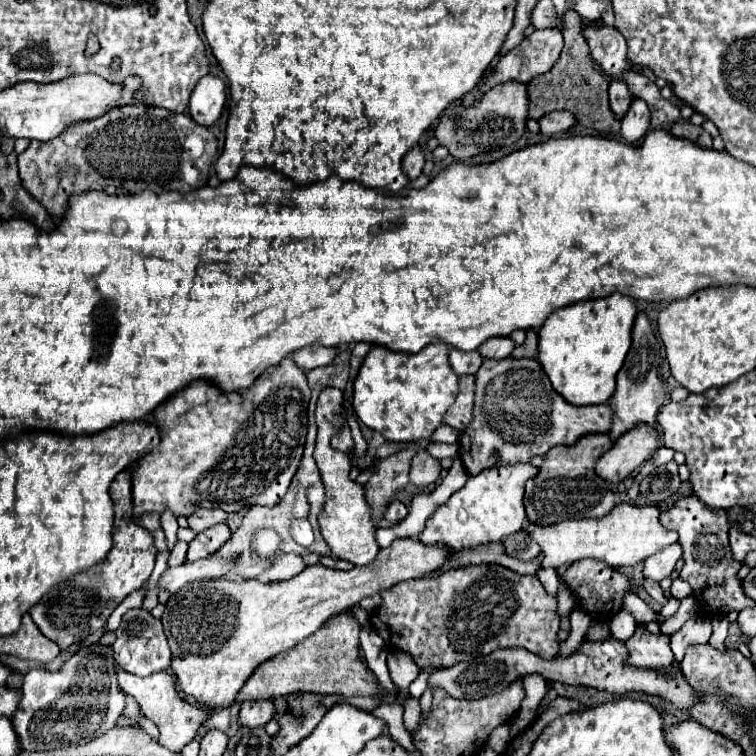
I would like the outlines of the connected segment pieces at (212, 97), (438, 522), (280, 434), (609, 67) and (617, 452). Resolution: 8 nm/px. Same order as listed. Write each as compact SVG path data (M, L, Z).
M205 75L191 93L189 117L203 127L211 127L221 115L225 99L225 83L219 77Z
M515 463L481 471L481 475L469 477L465 487L451 495L451 499L433 513L427 521L425 531L419 539L493 539L501 541L503 537L517 533L525 521L523 493L525 481L537 475L537 469L531 463Z
M285 357L281 359L281 363L277 367L269 367L265 369L257 379L255 383L245 389L245 391L237 391L237 393L223 393L219 391L217 387L213 387L211 383L207 381L193 381L189 383L187 387L183 387L181 391L177 391L175 395L171 395L167 401L163 401L157 409L153 409L153 413L147 417L147 423L155 425L161 433L161 443L157 449L149 451L145 457L141 457L135 465L135 469L131 471L131 483L133 483L133 515L141 515L141 513L149 513L149 511L155 511L155 513L163 513L165 509L169 509L175 517L189 517L193 513L193 509L199 505L199 507L221 507L223 511L227 513L237 513L241 509L247 509L247 507L253 507L253 505L277 505L287 489L289 489L289 483L291 483L291 477L295 475L297 467L299 467L299 461L301 461L301 455L303 455L303 447L305 447L305 431L307 431L307 419L305 419L305 413L307 413L307 403L309 403L309 387L307 387L307 379L305 379L305 373L301 369L297 369L297 365Z
M587 19L581 21L581 33L601 71L607 73L611 81L625 81L623 73L629 71L625 37L615 27L597 25L595 21Z
M639 425L621 435L615 445L605 455L601 455L595 465L595 473L609 483L619 483L627 479L643 461L651 459L657 445L657 429Z

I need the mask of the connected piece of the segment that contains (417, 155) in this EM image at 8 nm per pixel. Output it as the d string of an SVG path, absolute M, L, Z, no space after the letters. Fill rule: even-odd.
M415 145L415 147L403 157L403 171L407 173L407 177L409 177L411 181L421 175L423 163L425 163L425 151L423 151L421 145Z

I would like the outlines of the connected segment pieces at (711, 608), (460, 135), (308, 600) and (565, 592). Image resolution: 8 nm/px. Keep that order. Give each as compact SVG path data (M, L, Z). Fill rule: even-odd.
M683 497L671 509L661 513L661 525L665 529L673 529L679 533L679 543L683 547L685 565L679 573L679 579L691 585L691 595L701 603L701 611L707 615L727 615L731 611L743 611L745 607L755 607L753 599L749 599L741 587L741 579L737 579L737 571L741 567L739 561L733 559L729 547L729 523L727 513L723 509L711 509L705 503L697 501L697 497Z
M503 83L503 85L495 85L477 107L451 107L447 109L441 119L439 125L435 129L435 135L439 139L439 145L447 147L449 153L459 159L471 159L477 153L483 151L493 151L505 145L513 145L515 141L519 141L527 129L527 111L529 111L529 95L527 95L527 87L523 83Z
M395 539L393 545L377 553L373 563L363 567L353 567L351 571L327 569L317 563L313 567L305 567L299 575L287 581L279 581L271 585L259 583L255 579L243 581L243 583L233 583L227 579L187 583L169 597L165 605L165 613L161 615L163 631L173 653L171 671L177 677L177 687L185 691L185 695L193 703L205 709L211 709L211 711L225 709L233 703L237 691L243 687L245 679L249 679L257 663L263 663L265 659L271 659L279 651L287 651L289 647L297 645L301 639L313 635L327 619L331 619L337 613L349 611L363 597L385 591L407 579L425 577L427 573L439 569L449 555L451 551L443 545L423 545L417 539Z
M559 581L557 601L559 601L559 613L561 613L561 615L569 615L569 613L575 609L573 599L571 599L571 591L565 587L565 583L563 583L563 581Z

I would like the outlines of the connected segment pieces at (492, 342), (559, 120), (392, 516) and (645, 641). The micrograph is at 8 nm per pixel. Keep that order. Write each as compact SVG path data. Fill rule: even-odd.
M489 339L489 343L485 343L477 349L477 353L483 359L501 361L501 359L507 359L513 349L515 349L515 343L511 339Z
M553 111L547 113L543 119L539 119L539 125L545 135L567 133L575 125L575 117L569 111Z
M393 501L389 507L387 507L387 513L385 513L385 519L389 523L399 523L401 519L405 519L405 515L409 513L407 505L403 505L401 501Z
M637 627L633 637L627 639L629 665L653 667L653 647L655 647L655 635L645 631L645 627Z

